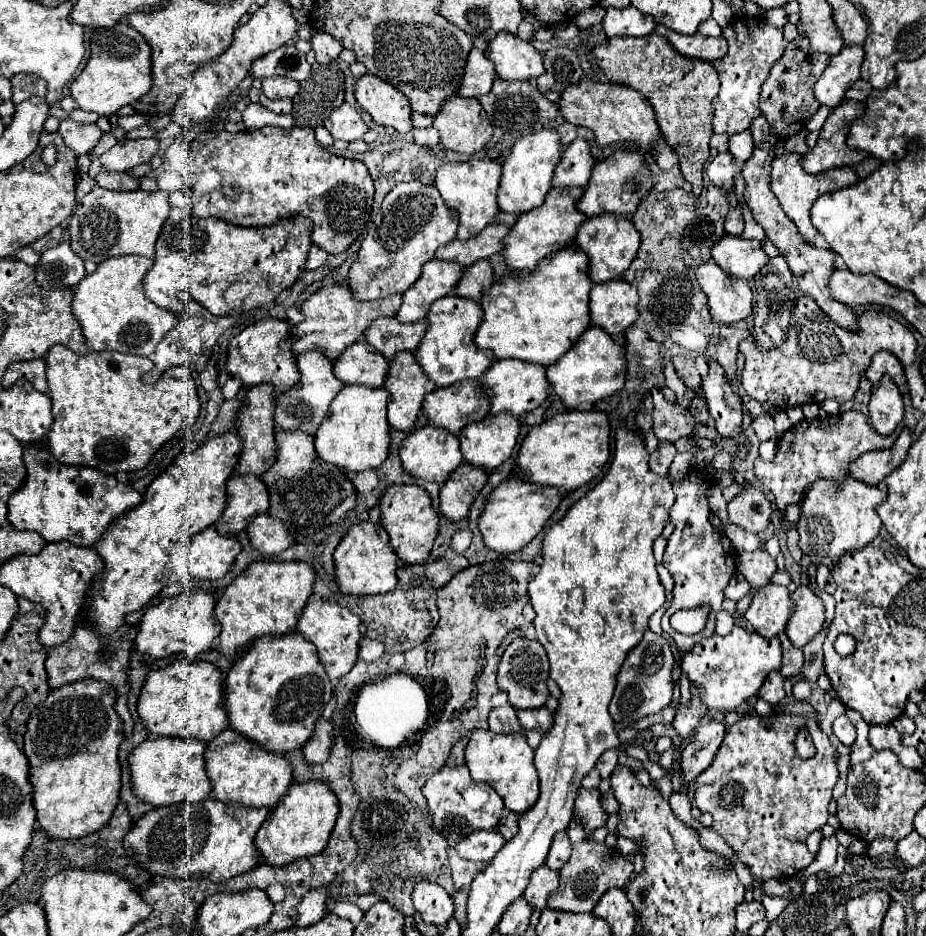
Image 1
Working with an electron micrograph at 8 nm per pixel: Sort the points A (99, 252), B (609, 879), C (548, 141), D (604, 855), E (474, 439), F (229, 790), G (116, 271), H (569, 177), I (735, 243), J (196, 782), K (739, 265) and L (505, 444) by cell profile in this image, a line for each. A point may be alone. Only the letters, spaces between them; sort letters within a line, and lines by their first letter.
A
B D
C
E L
F
G
H
I K
J

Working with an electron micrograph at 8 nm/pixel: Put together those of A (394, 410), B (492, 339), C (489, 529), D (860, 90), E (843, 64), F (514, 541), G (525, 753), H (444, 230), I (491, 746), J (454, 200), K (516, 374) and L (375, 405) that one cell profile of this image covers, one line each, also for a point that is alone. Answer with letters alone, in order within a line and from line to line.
A
B
C F
D
E
G I
H
J
K
L

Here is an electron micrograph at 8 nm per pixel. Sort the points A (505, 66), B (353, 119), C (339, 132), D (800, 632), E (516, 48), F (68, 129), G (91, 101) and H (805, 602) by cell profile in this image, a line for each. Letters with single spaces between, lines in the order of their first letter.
A E
B C
D H
F
G

